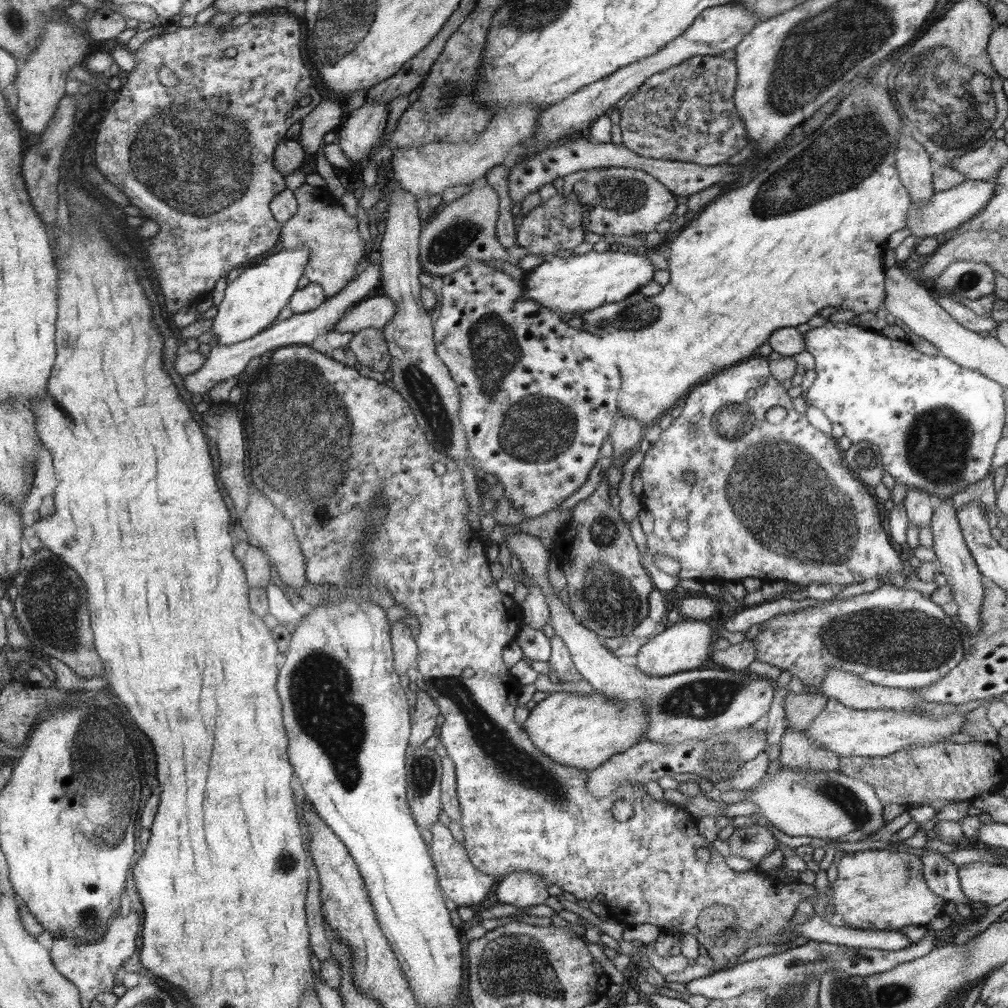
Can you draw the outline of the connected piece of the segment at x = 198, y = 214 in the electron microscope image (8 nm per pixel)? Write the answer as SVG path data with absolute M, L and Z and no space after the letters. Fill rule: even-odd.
M274 12L271 14L254 14L246 24L240 26L227 26L227 28L216 27L206 23L204 25L195 24L192 27L180 27L175 32L160 35L159 37L149 38L142 43L134 56L139 60L138 66L134 71L128 72L123 77L123 84L118 89L117 100L108 110L102 119L100 129L97 135L95 145L94 162L96 168L104 175L108 182L112 182L126 198L130 205L138 208L144 219L152 219L159 226L156 236L143 240L141 250L145 252L147 258L151 261L151 268L155 270L156 280L160 287L160 297L164 298L164 307L166 313L172 316L176 315L178 310L186 304L196 303L196 298L200 302L204 294L212 292L217 286L217 282L225 277L233 268L248 264L250 260L266 254L270 248L276 246L278 238L281 238L280 224L272 218L270 212L270 202L282 190L286 190L284 184L284 174L274 168L273 154L276 144L282 138L286 138L286 130L299 122L308 114L313 112L316 106L320 104L322 90L314 86L314 78L308 70L308 66L302 60L302 30L300 22L294 16ZM226 48L236 48L237 54L233 58L224 55ZM162 66L170 68L180 79L180 83L174 87L166 87L158 80L158 71ZM304 96L311 98L310 104L304 108L296 107L297 103Z

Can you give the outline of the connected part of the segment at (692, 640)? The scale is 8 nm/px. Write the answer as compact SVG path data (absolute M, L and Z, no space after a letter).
M684 619L665 628L662 634L651 638L643 647L640 647L637 656L637 667L648 676L670 676L682 673L686 669L700 669L704 660L710 656L710 644L714 640L714 628L704 624L705 620Z

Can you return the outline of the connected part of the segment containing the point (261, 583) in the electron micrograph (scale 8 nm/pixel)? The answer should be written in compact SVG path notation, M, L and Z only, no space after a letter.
M240 541L235 547L235 555L244 566L250 587L266 588L270 585L272 562L258 544Z

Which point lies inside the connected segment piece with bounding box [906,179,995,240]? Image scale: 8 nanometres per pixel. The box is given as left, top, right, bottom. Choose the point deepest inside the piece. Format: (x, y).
(947, 210)

